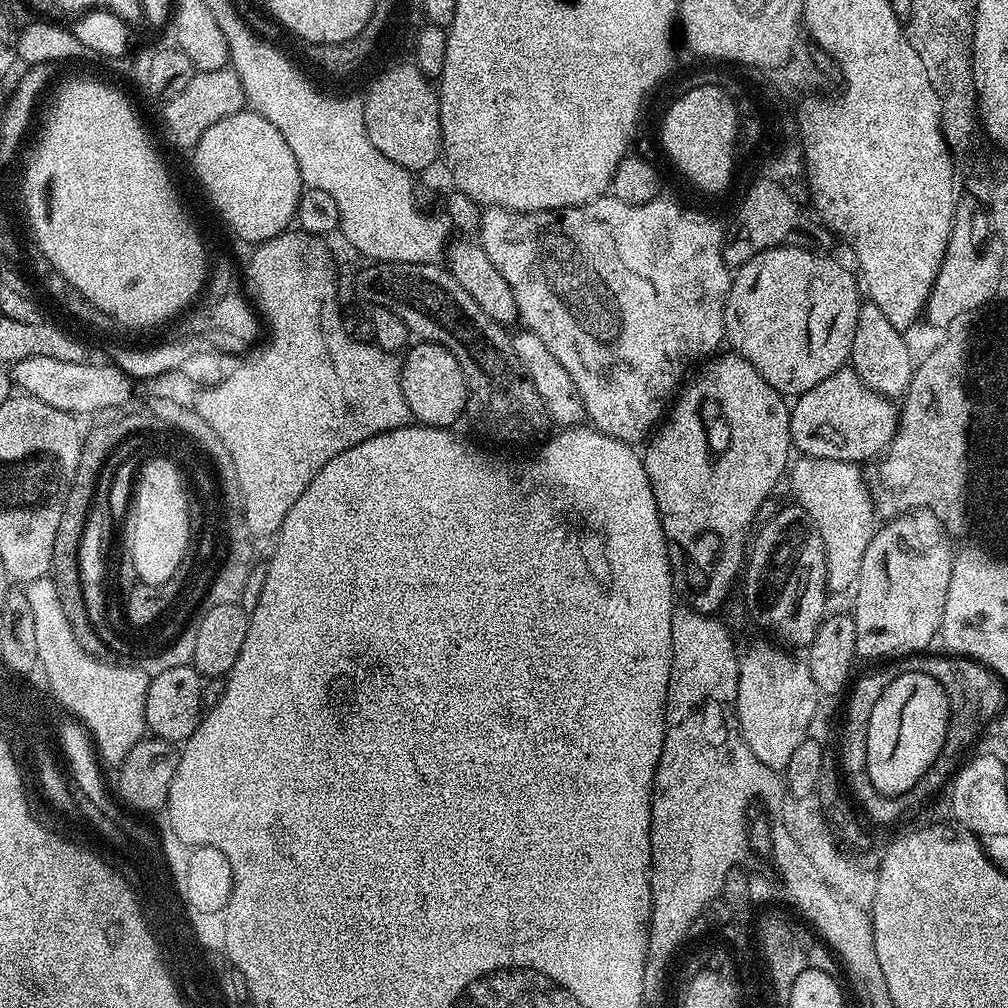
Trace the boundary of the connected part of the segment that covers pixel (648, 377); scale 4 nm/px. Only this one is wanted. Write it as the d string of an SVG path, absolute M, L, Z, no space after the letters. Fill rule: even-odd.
M605 194L588 204L578 205L576 208L564 208L560 211L513 212L510 209L485 207L480 214L478 243L486 250L486 258L490 258L494 266L498 266L498 274L502 274L506 282L510 282L519 323L538 338L542 338L546 342L547 349L558 358L566 373L570 374L570 378L574 380L581 394L584 415L593 419L596 431L625 442L637 442L636 440L640 439L643 441L653 431L654 426L661 423L666 405L673 399L674 393L681 387L685 377L689 375L688 367L696 363L699 365L719 349L716 348L719 344L725 343L724 307L726 294L730 290L733 278L730 265L724 260L726 233L713 227L708 220L701 219L701 216L688 215L688 206L683 203L675 204L672 200L664 199L657 198L645 204L627 204L611 194Z

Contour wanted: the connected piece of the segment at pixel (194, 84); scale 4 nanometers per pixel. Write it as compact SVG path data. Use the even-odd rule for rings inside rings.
M226 67L217 72L197 71L196 76L190 78L190 83L179 94L174 94L174 98L167 100L163 108L164 128L169 138L178 147L192 150L214 122L222 122L222 118L230 118L230 114L245 111L246 101L238 74L231 67Z

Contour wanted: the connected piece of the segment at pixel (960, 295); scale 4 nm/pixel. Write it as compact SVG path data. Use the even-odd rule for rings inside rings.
M961 199L957 203L948 249L938 270L938 278L928 296L928 304L924 308L926 320L938 330L944 330L958 314L973 309L974 304L979 304L985 296L991 295L992 289L995 288L999 264L995 253L988 253L987 256L978 254L978 238L973 229L977 215L978 208L975 208L970 201Z

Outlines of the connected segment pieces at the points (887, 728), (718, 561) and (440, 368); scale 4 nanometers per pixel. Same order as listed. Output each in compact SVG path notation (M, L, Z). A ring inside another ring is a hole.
M900 672L893 675L890 686L882 690L882 698L878 698L874 705L870 714L870 730L866 734L866 766L874 790L889 798L900 798L903 792L915 789L938 758L946 742L947 729L948 699L939 682L930 678L930 674Z
M727 354L728 356L720 355L713 355L699 369L701 372L696 377L693 375L683 385L682 391L675 397L666 419L651 433L650 439L643 445L645 448L642 448L646 478L650 480L650 486L654 492L654 502L658 506L658 514L662 522L664 541L668 544L668 561L672 571L672 586L675 595L679 599L681 596L684 599L681 601L687 607L694 609L694 611L707 612L709 614L719 613L718 610L723 606L724 599L727 598L728 591L732 588L732 583L735 580L737 583L738 577L741 575L742 569L746 564L746 549L750 544L750 533L753 531L752 523L755 522L756 515L759 514L760 507L764 504L764 499L775 490L776 483L780 480L780 475L783 472L785 475L786 469L790 464L788 452L791 453L793 451L792 435L790 434L790 418L792 414L789 401L781 396L778 390L774 390L774 386L770 386L770 382L766 382L766 378L762 378L762 374L758 374L758 370L754 370L754 366L750 366L750 362L746 362L746 358L735 354Z
M416 342L403 353L400 366L400 385L402 394L406 398L406 406L412 412L412 420L429 428L451 429L459 417L463 414L467 405L466 378L462 374L462 366L458 366L458 358L450 354L440 344Z

